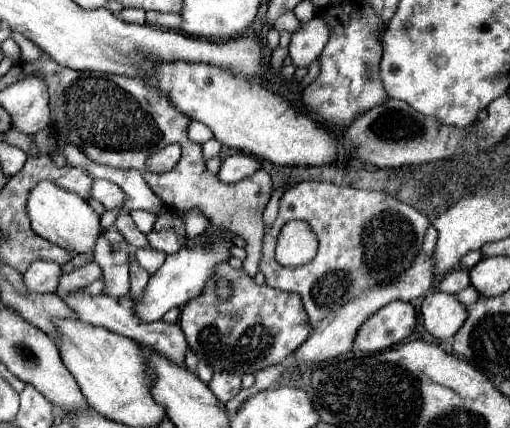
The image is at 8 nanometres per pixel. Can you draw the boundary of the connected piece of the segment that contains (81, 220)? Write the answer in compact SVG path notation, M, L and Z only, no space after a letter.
M42 180L30 190L28 200L26 200L26 212L30 218L32 230L38 236L46 238L48 242L74 250L78 254L94 250L94 242L100 234L100 216L78 194L64 190L64 188L56 186L54 182Z

